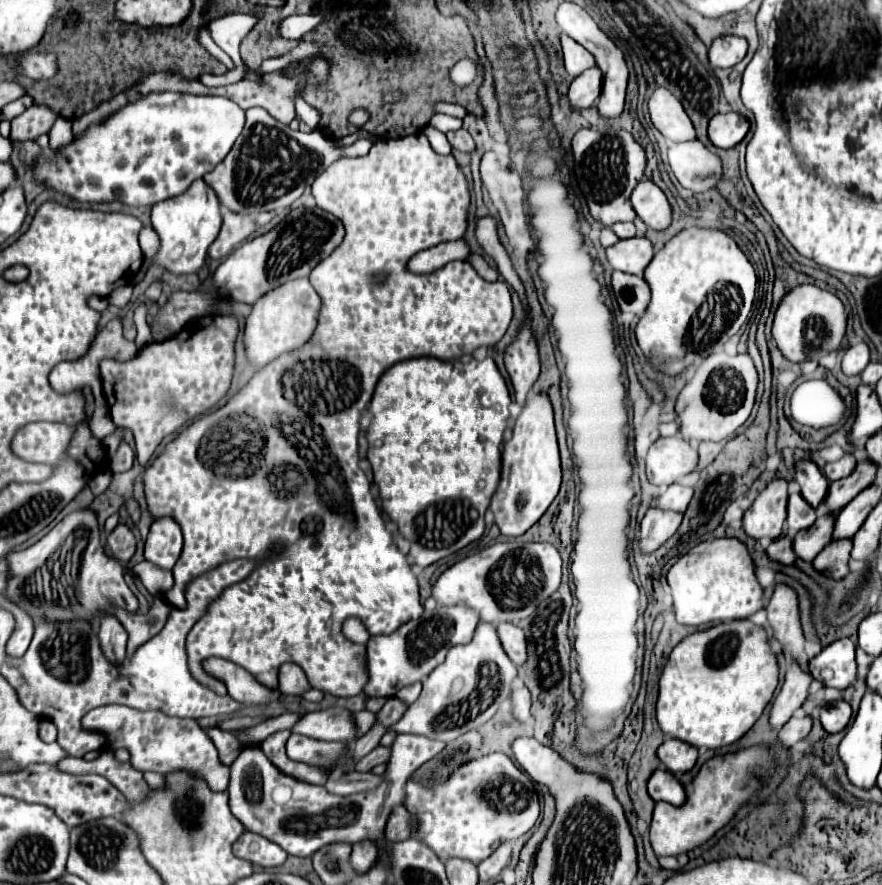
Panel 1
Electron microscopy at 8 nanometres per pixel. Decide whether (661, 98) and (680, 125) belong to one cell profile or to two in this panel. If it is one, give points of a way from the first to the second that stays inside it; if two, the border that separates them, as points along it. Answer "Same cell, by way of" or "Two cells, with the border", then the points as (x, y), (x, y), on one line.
Same cell, by way of (670, 112)

